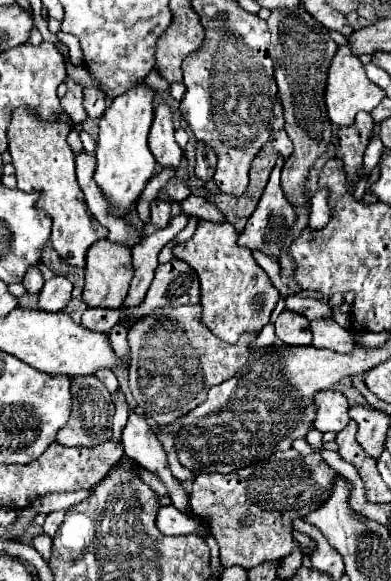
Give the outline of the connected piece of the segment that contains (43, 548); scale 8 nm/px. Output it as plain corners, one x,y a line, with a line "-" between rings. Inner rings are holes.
36,534
34,538
32,538
32,542
30,542
30,546
34,546
40,554
42,554
42,558
50,558
50,546
52,546
52,538
48,536
48,534

